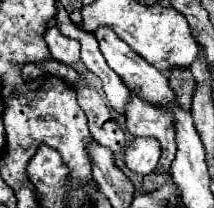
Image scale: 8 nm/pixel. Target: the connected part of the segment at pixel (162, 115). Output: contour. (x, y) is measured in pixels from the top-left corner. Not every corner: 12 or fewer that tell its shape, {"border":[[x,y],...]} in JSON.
{"border":[[137,94],[127,104],[127,130],[163,148],[157,174],[175,158],[175,130],[163,112]]}

